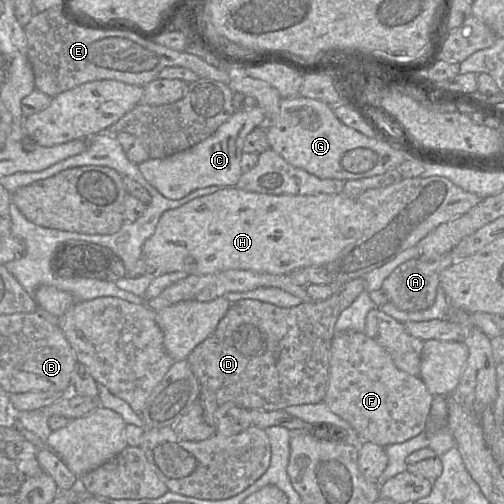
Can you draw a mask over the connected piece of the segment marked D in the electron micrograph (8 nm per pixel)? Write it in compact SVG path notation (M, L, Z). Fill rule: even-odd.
M357 278L334 287L334 293L325 300L301 302L289 308L256 299L231 303L216 330L187 357L189 367L200 384L201 393L203 390L212 392L219 405L232 402L245 409L260 411L322 402L329 380L330 349L335 336L335 324L342 311L363 291L366 291L365 280Z

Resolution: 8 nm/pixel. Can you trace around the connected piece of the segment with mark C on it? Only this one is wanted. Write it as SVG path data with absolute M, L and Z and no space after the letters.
M259 105L249 110L235 111L203 141L165 158L148 159L138 165L139 170L163 196L173 200L181 199L192 191L207 186L233 187L242 175L241 156L244 139L254 128L265 123L265 111Z

